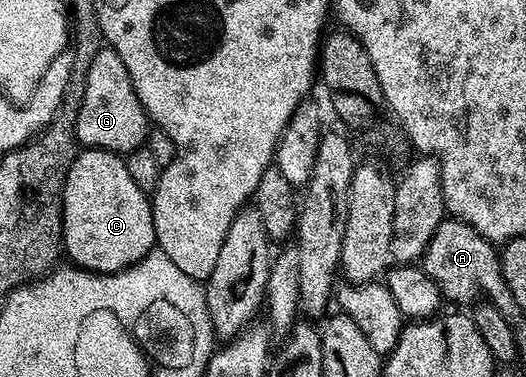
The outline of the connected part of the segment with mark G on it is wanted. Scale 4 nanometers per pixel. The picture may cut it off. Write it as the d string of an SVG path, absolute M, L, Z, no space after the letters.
M109 46L99 48L96 58L88 66L86 83L81 90L82 104L78 108L78 121L74 127L77 143L82 148L103 148L106 152L129 154L147 143L147 137L152 131L152 121L146 115L140 98L136 98L136 90L132 80L128 78L128 70L124 70L124 62L120 62L120 54Z

